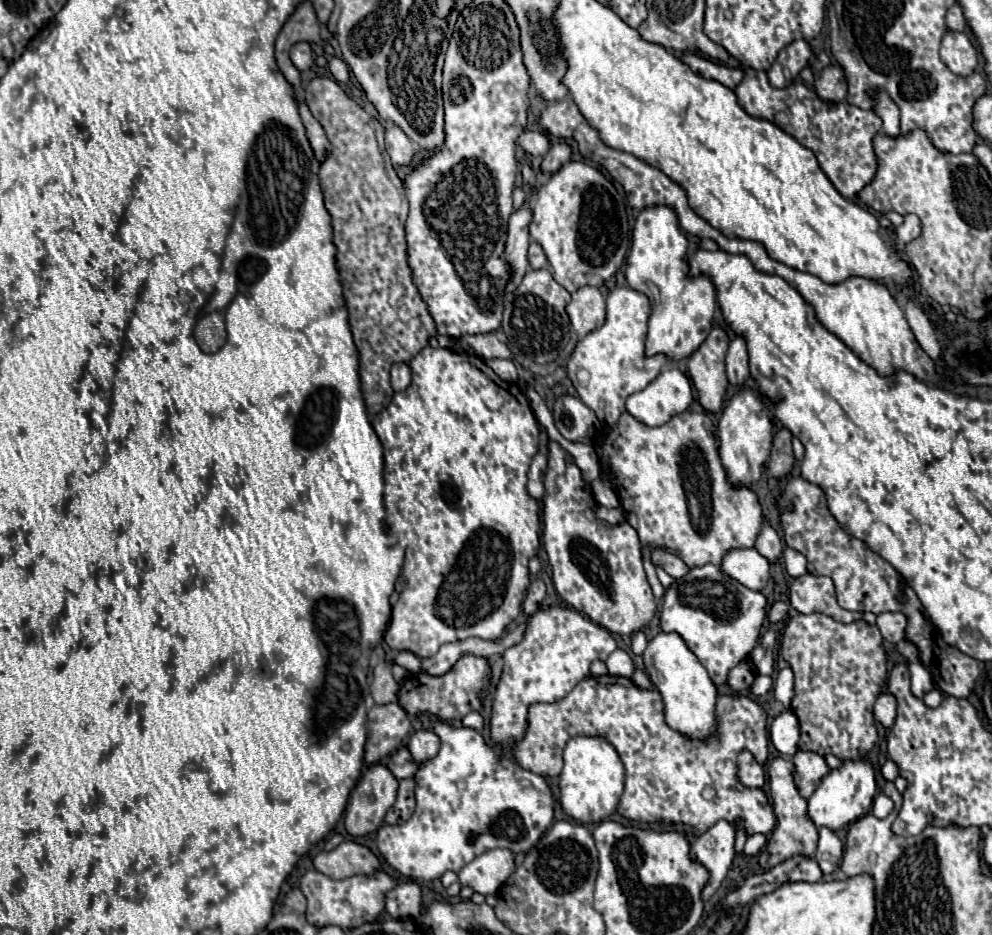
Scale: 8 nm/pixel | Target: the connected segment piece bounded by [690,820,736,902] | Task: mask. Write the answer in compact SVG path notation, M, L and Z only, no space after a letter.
M720 820L698 836L690 848L690 858L702 864L710 874L706 886L702 888L702 902L708 902L726 878L726 872L734 860L734 836L734 828L726 820Z

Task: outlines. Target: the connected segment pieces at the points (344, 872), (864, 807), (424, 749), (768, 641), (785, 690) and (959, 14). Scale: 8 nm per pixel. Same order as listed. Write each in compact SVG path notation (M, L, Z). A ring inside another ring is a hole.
M348 840L330 852L320 852L314 858L314 868L332 880L344 880L354 874L372 874L380 862L366 846Z
M844 760L844 766L838 770L830 770L830 774L820 782L816 792L808 798L808 818L816 828L830 828L834 832L850 826L850 822L866 816L872 808L876 796L876 780L874 770L866 760Z
M414 736L408 740L408 750L410 750L410 754L412 754L412 758L414 758L414 762L418 766L428 762L428 760L432 760L434 756L438 756L440 744L430 744L430 742L428 744L416 744L412 740L414 740Z
M766 630L754 650L750 652L750 662L758 670L758 674L772 674L774 670L774 646L776 646L776 632Z
M790 668L780 670L776 682L774 682L774 698L782 702L784 708L790 708L790 700L794 696L794 674Z
M954 4L948 10L946 24L948 24L950 30L964 30L966 28L966 18L964 18L964 12L962 12L962 6L960 4Z

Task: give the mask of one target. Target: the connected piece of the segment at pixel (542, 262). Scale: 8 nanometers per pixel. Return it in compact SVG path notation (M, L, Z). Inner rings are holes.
M530 242L528 260L530 260L530 266L532 266L532 268L544 268L544 266L548 266L546 254L542 252L542 246L540 246L538 242Z

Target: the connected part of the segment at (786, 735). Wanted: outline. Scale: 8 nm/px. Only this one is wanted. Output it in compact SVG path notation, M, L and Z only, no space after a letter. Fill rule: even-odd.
M784 710L770 726L770 740L776 746L776 750L784 756L794 756L798 752L798 720L792 710Z

